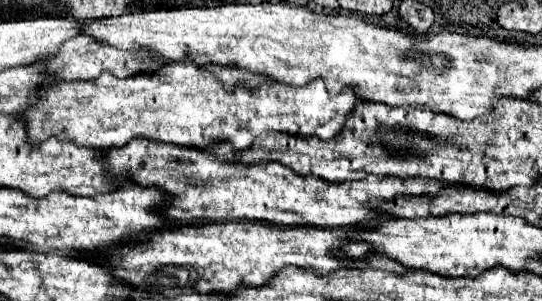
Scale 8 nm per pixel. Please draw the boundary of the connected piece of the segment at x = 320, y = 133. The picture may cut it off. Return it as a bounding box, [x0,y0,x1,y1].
[25,59,363,151]

